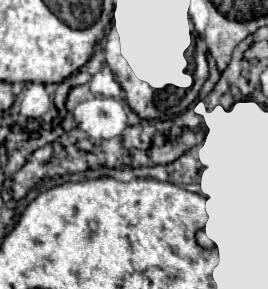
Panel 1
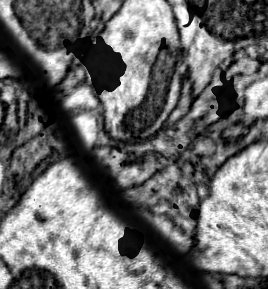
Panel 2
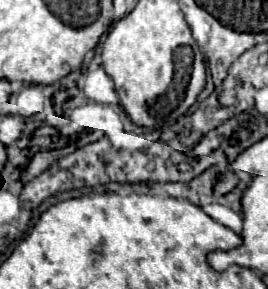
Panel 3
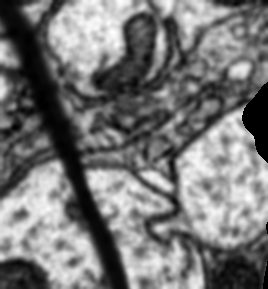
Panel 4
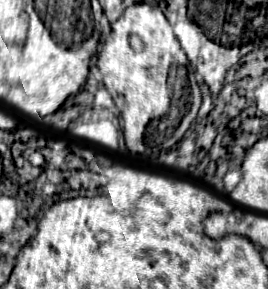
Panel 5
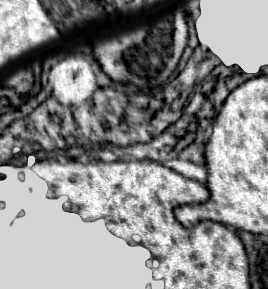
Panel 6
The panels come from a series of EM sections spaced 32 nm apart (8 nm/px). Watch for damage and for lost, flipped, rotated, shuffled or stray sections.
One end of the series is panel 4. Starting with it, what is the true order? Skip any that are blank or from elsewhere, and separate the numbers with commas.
4, 3, 6, 1, 2, 5

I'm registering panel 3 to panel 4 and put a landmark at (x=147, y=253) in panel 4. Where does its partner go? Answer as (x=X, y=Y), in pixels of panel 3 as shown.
(x=201, y=284)

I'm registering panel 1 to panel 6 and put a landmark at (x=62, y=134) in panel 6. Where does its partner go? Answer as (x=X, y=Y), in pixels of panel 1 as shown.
(x=88, y=159)

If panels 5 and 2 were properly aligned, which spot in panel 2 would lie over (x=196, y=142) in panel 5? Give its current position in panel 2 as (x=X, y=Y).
(x=169, y=142)

